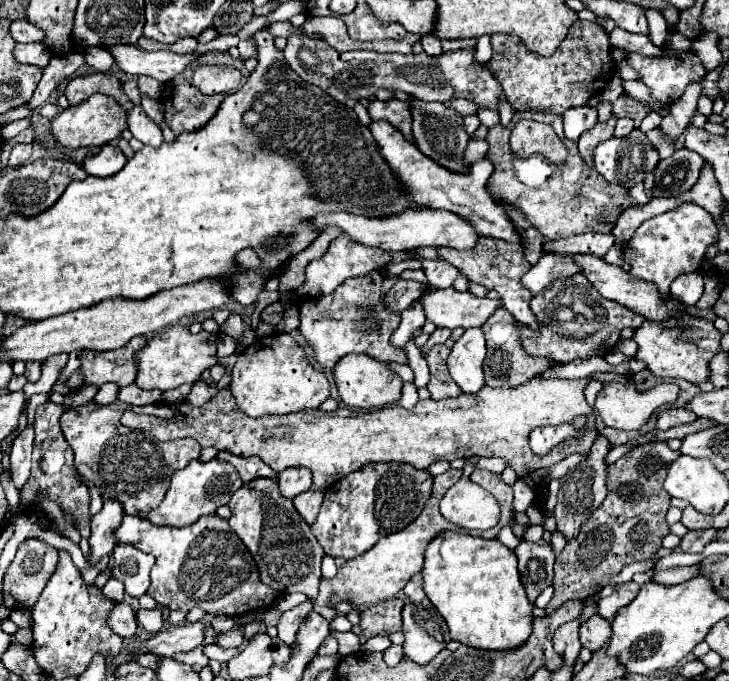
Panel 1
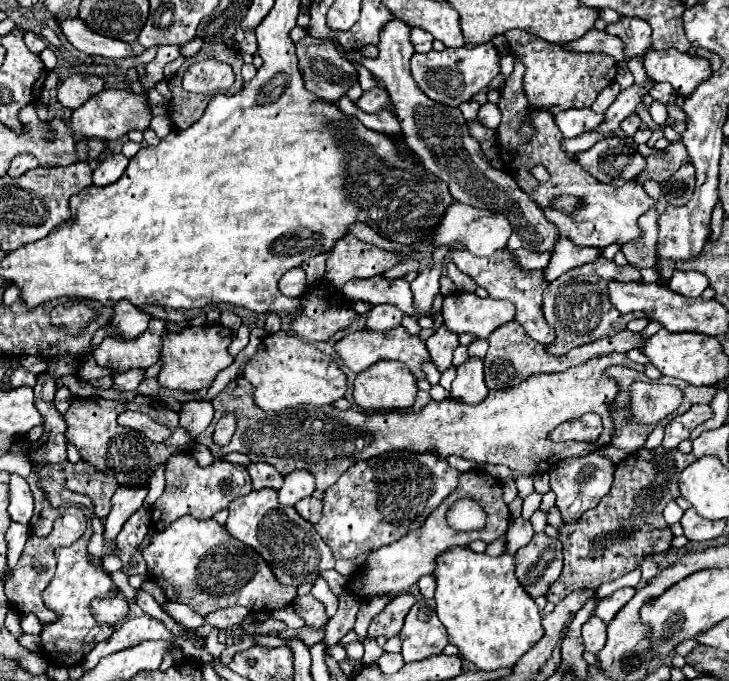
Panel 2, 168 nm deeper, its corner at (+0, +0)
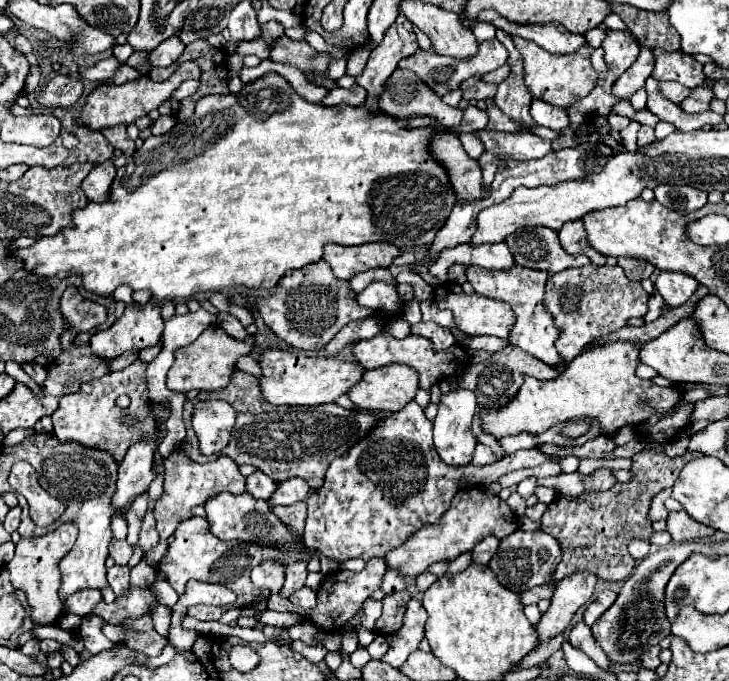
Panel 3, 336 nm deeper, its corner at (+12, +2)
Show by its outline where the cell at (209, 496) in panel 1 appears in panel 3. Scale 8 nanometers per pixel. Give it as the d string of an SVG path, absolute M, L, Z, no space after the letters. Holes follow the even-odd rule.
M176 448L166 460L164 460L164 492L162 496L154 502L154 518L156 518L156 530L160 534L160 544L152 548L146 554L146 560L150 566L156 566L160 558L166 554L168 548L168 536L174 534L176 524L192 516L194 506L204 506L208 498L220 494L220 492L230 492L230 494L242 494L244 488L244 476L238 470L238 464L232 458L220 456L214 462L208 464L198 464L186 456L182 448Z

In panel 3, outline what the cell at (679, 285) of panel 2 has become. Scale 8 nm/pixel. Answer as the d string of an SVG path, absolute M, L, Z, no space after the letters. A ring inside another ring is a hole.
M660 272L656 278L656 290L662 294L664 302L670 308L682 306L694 294L696 288L696 280L682 272Z

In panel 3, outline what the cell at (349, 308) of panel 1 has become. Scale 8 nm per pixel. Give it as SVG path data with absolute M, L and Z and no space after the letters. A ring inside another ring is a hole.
M380 332L376 338L370 338L370 340L360 340L354 344L352 348L352 354L356 358L356 362L370 370L370 368L380 368L380 366L386 366L386 364L406 364L410 368L414 368L418 372L418 378L420 378L420 388L424 390L430 390L430 386L434 382L438 382L440 378L446 378L446 376L452 376L452 374L460 374L466 364L468 364L468 356L466 356L466 350L462 346L452 346L450 350L446 352L434 352L432 350L432 342L426 340L426 338L420 338L420 336L414 336L410 334L408 338L394 338L390 336L388 332Z

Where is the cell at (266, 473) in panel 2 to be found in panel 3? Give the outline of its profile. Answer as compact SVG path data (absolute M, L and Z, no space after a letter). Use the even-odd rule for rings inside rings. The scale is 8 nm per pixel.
M252 472L250 476L246 476L246 490L256 496L256 498L264 498L268 500L270 494L276 490L274 480L270 480L268 476L264 476L264 472Z

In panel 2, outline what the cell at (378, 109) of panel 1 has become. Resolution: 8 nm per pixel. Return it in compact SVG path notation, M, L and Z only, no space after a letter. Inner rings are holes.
M372 88L368 92L362 92L362 96L358 98L356 106L360 110L364 110L364 112L376 112L376 110L382 110L382 106L390 106L392 108L390 98L388 98L384 88Z

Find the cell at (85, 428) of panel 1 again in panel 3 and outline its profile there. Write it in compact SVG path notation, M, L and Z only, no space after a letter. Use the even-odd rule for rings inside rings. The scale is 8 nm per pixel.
M136 360L136 362L132 362L132 366L128 366L120 372L110 372L102 378L96 378L88 384L82 384L80 390L74 394L62 396L58 410L52 414L54 434L58 436L58 440L64 440L64 442L74 440L84 448L112 452L116 464L120 464L120 460L124 460L128 448L132 444L136 444L136 440L146 440L148 436L156 434L156 422L154 422L152 412L148 410L146 402L144 402L144 426L124 426L120 420L128 414L128 410L116 406L116 398L123 394L130 398L137 395L148 395L144 370L146 370L146 364Z

